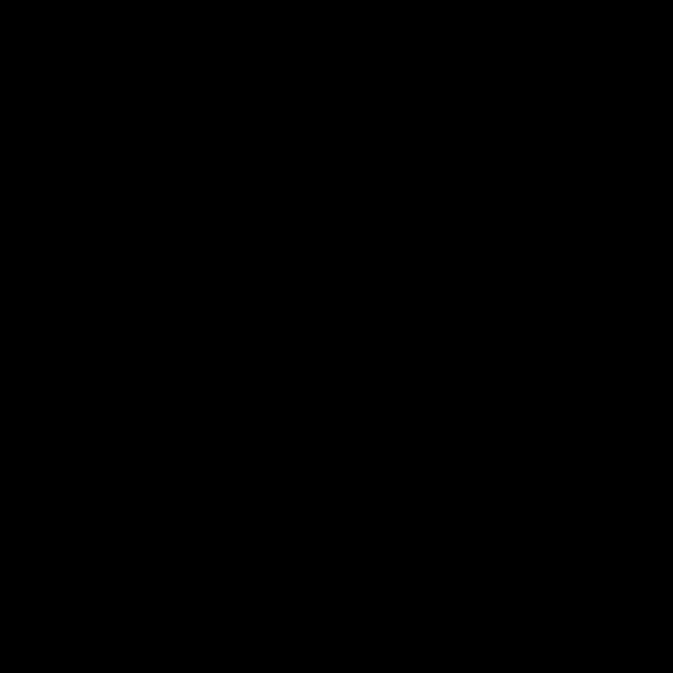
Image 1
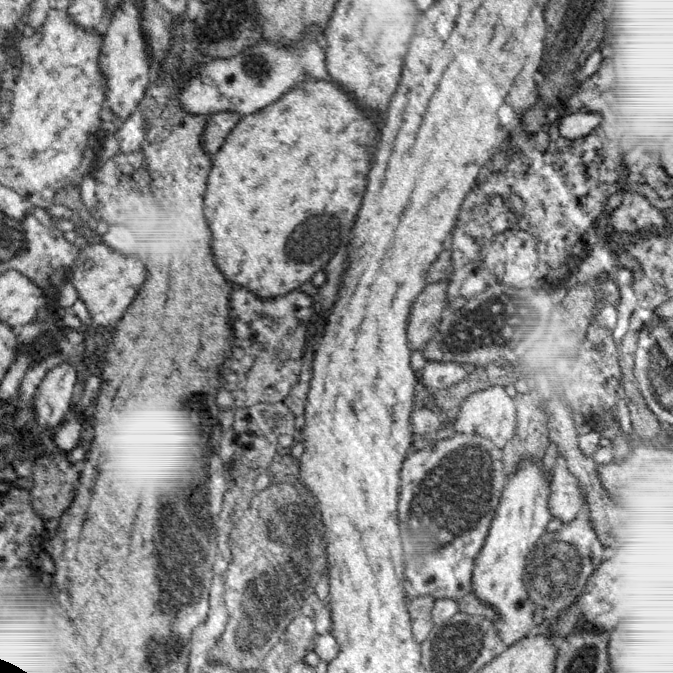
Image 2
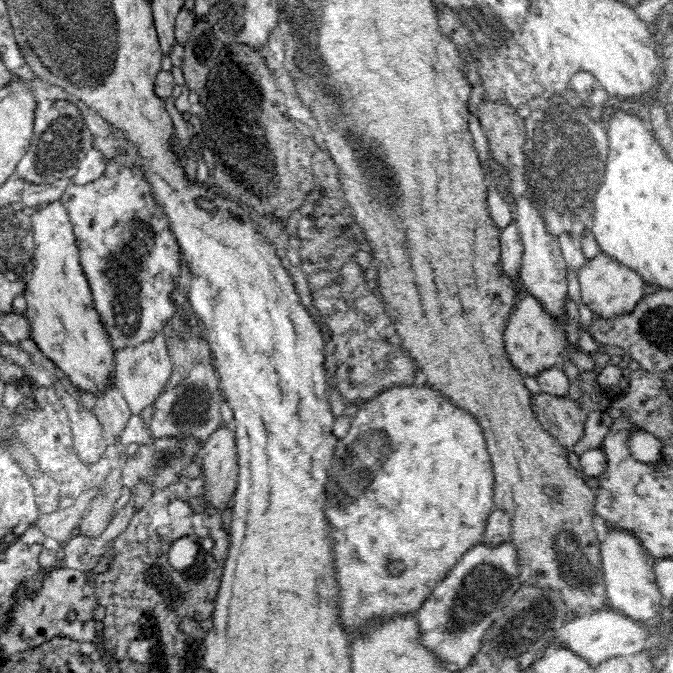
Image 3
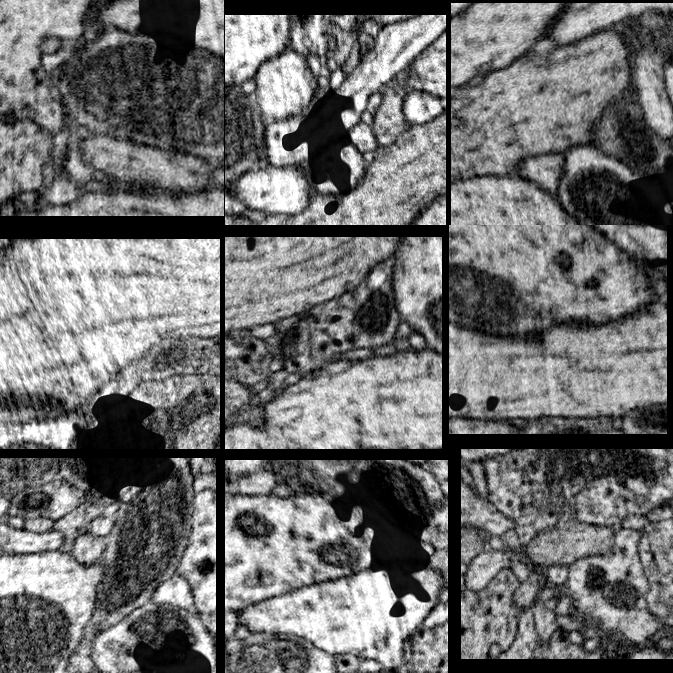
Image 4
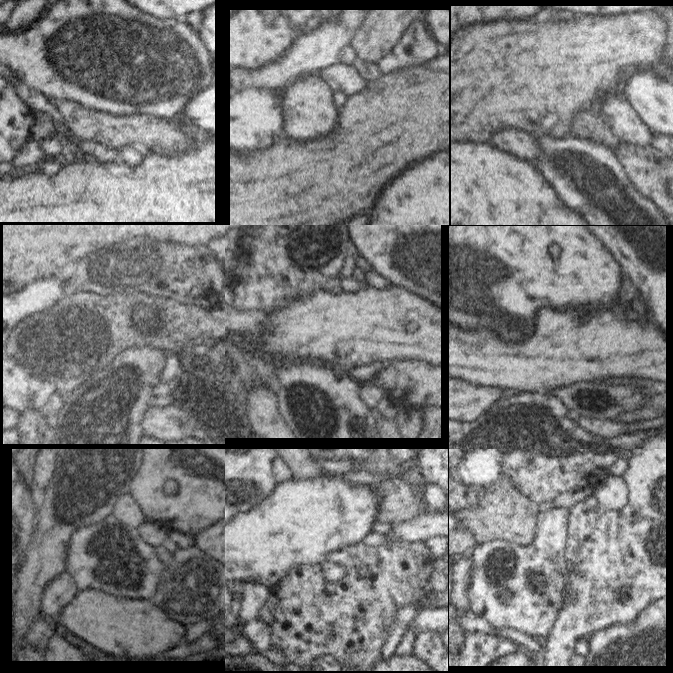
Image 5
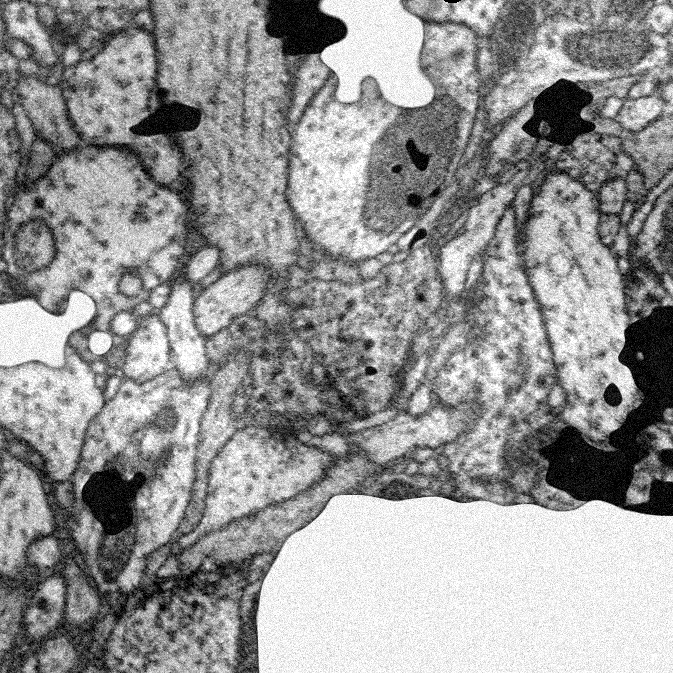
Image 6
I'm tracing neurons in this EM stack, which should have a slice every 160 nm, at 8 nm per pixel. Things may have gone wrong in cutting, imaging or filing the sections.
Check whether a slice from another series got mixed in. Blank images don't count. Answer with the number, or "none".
none

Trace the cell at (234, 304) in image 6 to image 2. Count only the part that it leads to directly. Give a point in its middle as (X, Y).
(108, 280)

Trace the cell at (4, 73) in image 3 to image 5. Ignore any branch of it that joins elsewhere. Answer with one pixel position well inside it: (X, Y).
(62, 589)

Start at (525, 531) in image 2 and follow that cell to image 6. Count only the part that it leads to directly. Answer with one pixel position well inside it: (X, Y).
(575, 278)

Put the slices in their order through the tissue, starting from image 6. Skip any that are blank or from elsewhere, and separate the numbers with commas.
6, 5, 4, 3, 2

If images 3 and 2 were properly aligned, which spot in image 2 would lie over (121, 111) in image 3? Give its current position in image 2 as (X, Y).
(394, 643)

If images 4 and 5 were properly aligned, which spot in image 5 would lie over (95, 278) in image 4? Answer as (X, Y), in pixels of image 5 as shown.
(59, 196)

